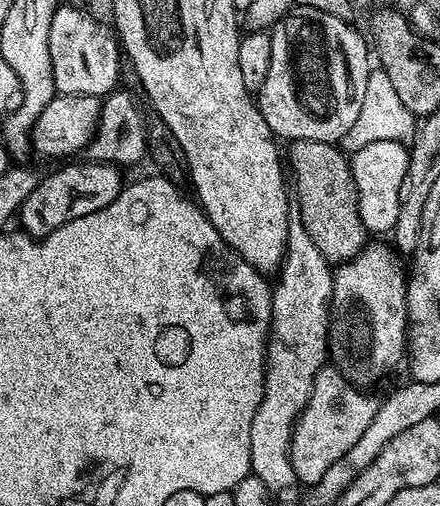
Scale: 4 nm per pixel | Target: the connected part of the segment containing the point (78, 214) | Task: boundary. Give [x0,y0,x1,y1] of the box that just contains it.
[20,163,124,239]

